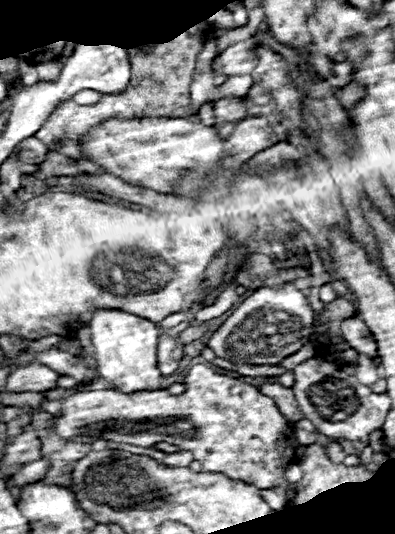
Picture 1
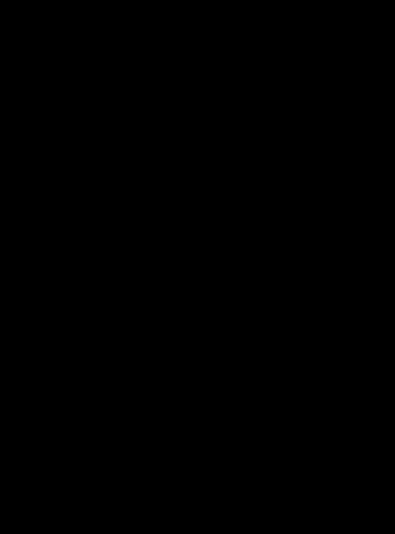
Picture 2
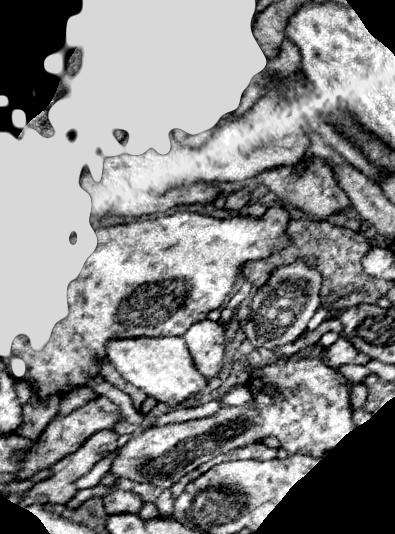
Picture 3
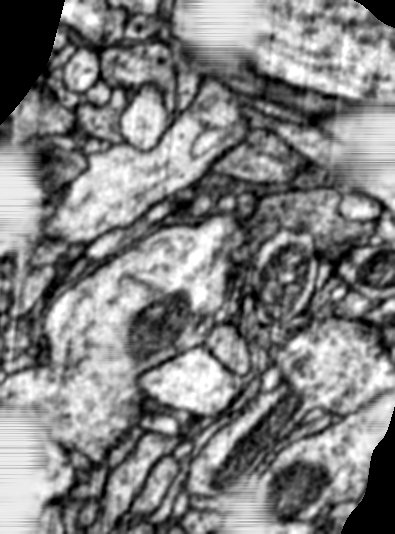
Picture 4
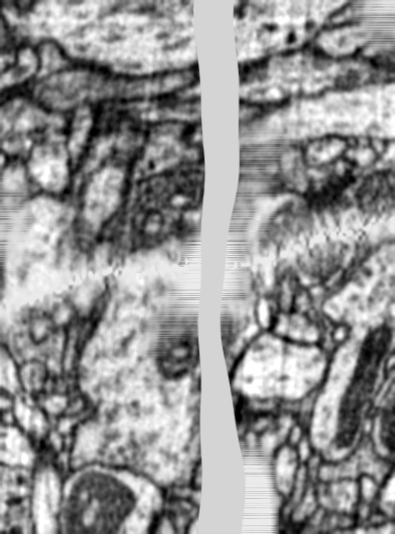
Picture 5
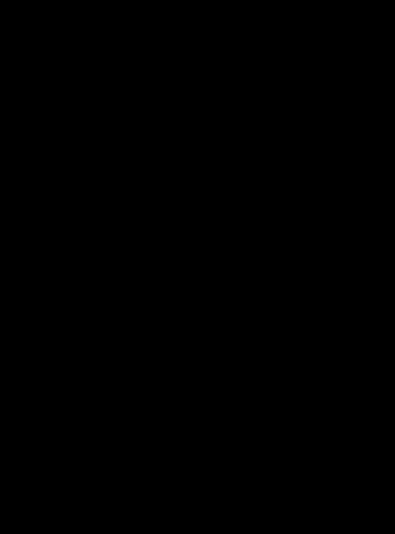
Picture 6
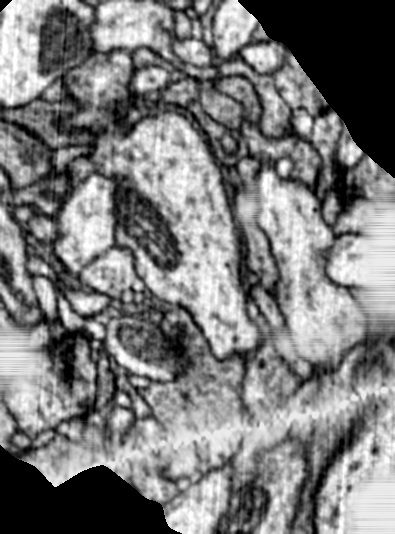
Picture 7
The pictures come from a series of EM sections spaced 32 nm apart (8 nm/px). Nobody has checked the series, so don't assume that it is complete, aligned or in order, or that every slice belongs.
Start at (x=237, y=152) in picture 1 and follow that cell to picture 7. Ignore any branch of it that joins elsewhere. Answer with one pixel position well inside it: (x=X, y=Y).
(x=355, y=261)

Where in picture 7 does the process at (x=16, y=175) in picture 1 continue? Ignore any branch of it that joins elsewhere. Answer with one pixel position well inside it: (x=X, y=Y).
(x=148, y=78)

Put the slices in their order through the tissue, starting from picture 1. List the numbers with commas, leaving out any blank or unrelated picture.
1, 5, 4, 3, 7

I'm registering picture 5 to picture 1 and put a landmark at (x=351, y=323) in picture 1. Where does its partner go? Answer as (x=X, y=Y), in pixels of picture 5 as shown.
(x=308, y=155)

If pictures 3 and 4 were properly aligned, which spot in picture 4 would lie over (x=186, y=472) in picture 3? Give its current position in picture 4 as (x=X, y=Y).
(x=253, y=470)

